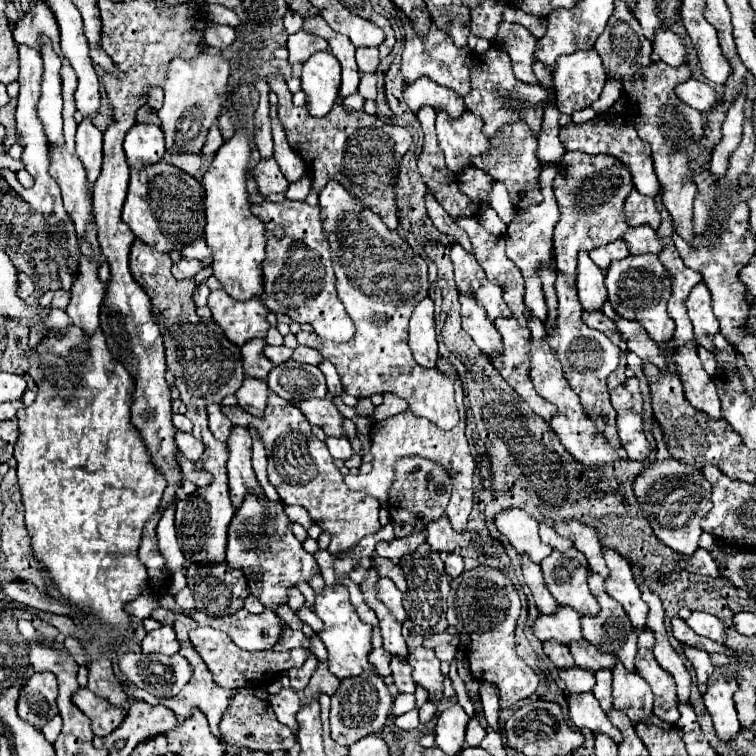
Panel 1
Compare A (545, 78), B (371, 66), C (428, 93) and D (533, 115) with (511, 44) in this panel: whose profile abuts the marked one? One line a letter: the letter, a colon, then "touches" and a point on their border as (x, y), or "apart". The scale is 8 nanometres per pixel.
A: touches (533, 71)
B: apart
C: apart
D: touches (512, 67)

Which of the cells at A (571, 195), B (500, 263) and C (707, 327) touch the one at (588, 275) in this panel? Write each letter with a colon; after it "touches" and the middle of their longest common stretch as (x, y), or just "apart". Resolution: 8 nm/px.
A: touches (576, 264)
B: apart
C: apart

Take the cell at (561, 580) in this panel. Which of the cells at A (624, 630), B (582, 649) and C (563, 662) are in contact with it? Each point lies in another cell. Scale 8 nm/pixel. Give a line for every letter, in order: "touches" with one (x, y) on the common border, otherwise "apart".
A: touches (594, 596)
B: apart
C: apart

